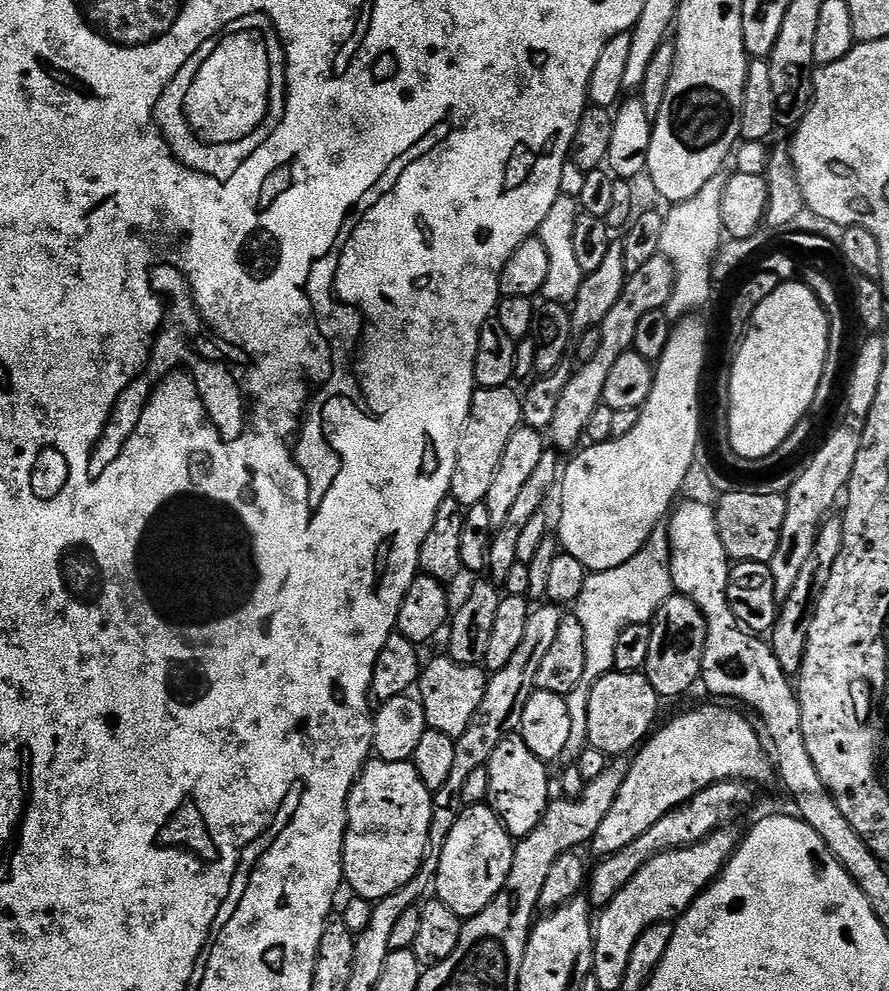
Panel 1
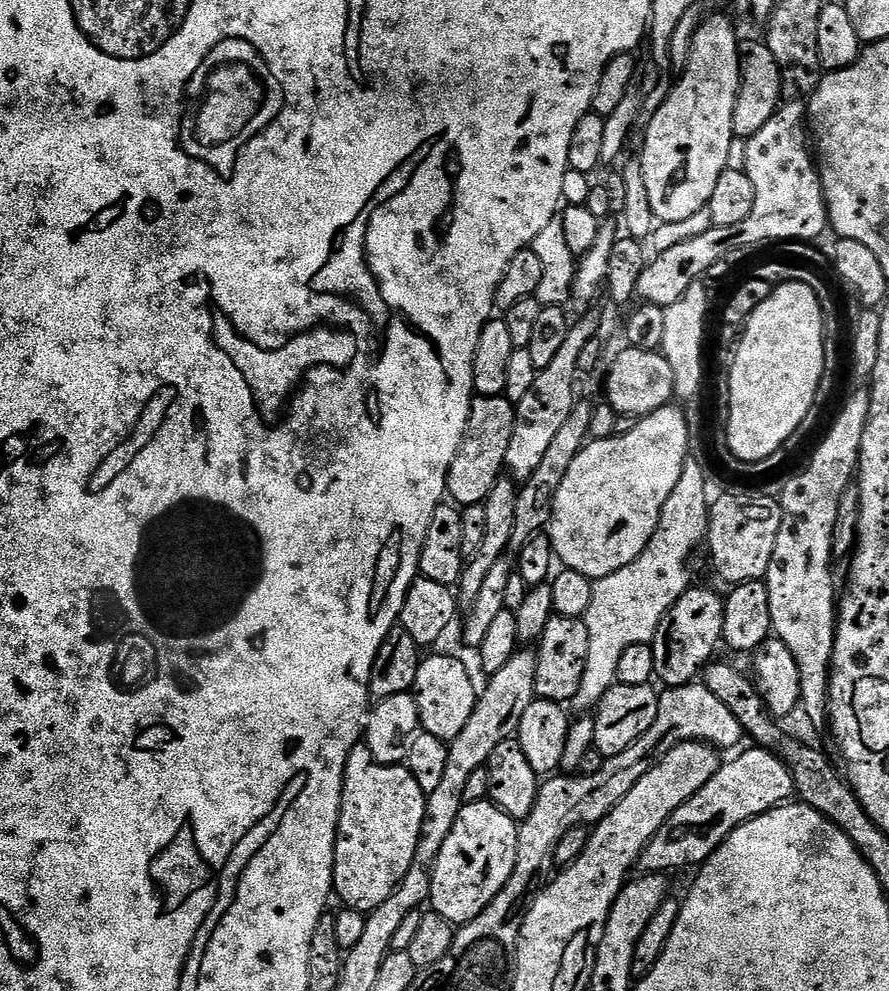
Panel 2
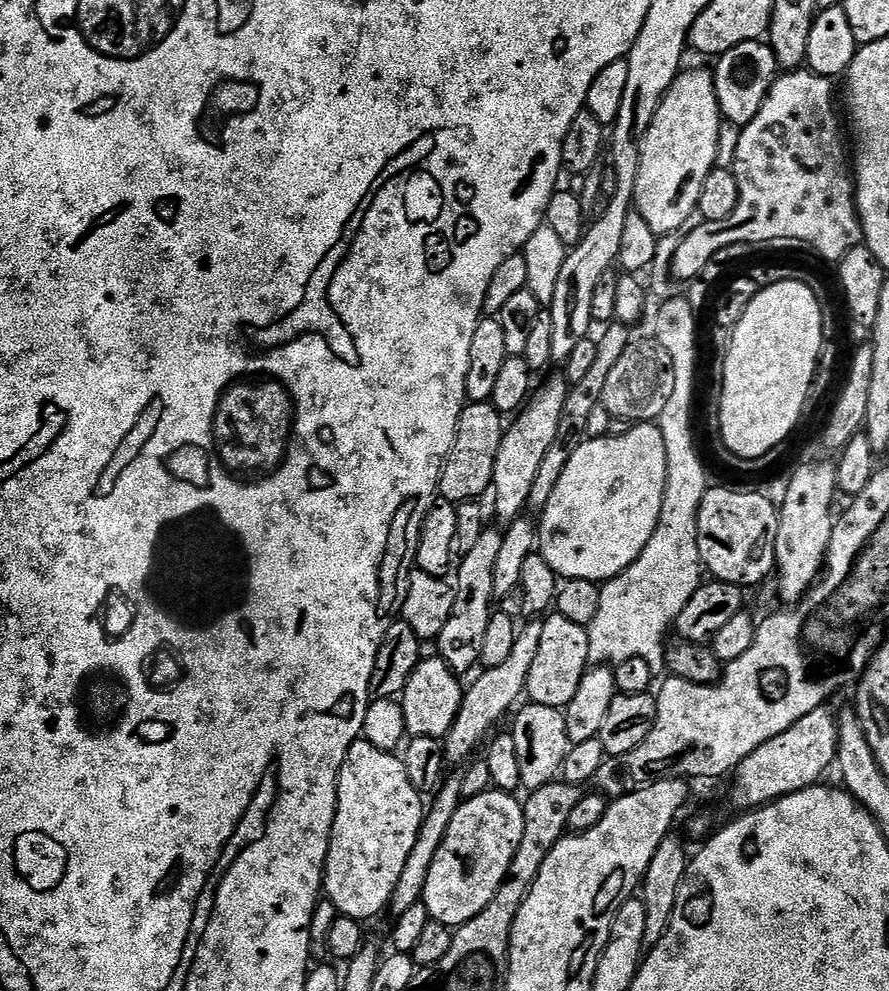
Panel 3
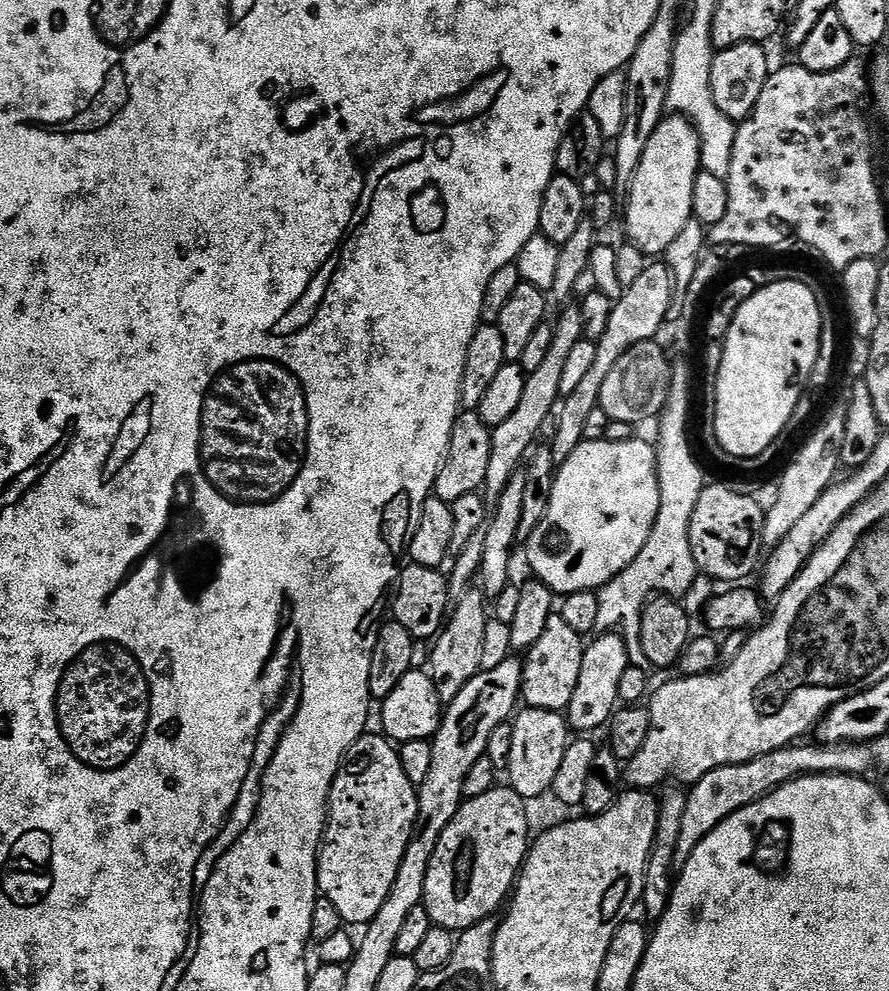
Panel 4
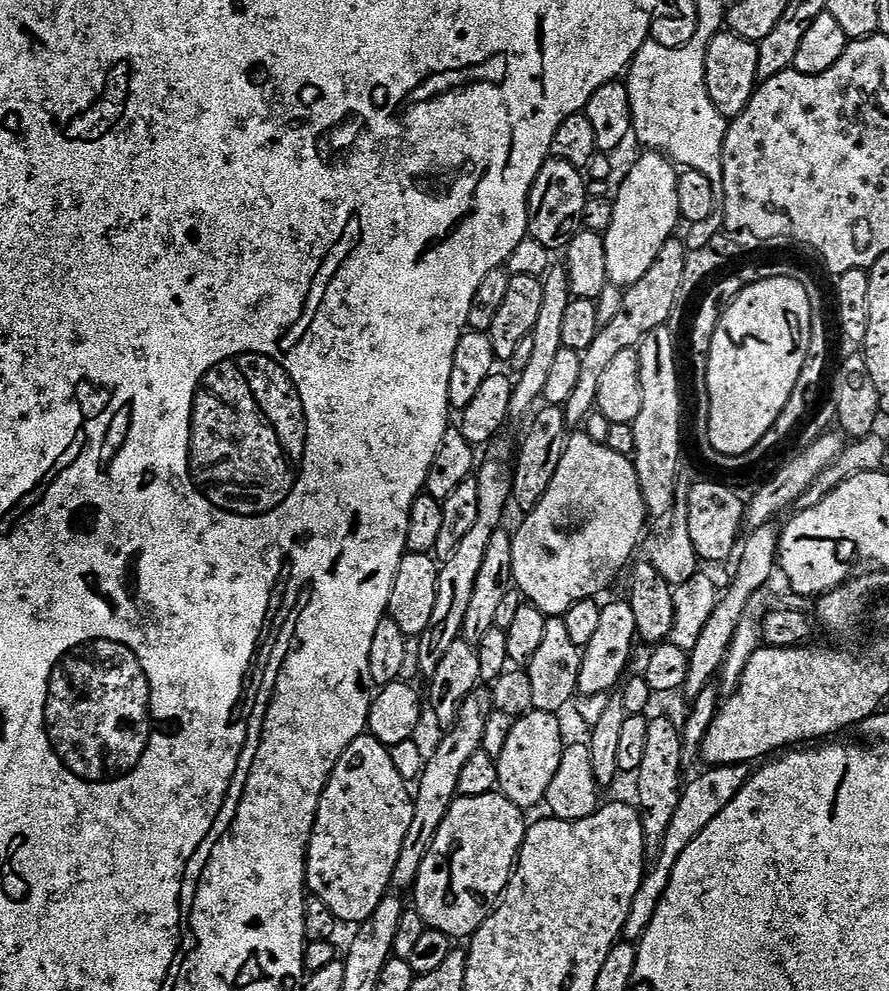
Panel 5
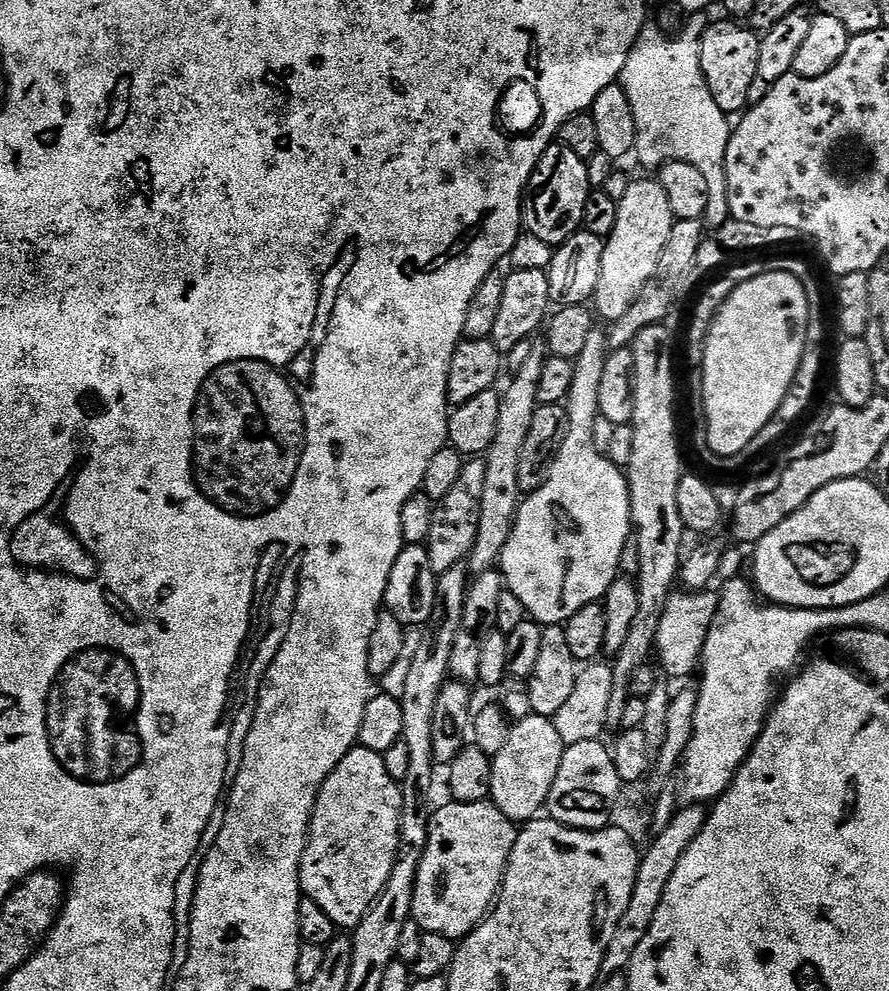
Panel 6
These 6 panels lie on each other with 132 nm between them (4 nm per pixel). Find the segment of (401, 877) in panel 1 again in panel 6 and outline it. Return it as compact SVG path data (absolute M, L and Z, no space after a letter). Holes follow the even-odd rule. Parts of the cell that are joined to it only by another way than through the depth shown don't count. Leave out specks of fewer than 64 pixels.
M359 746L352 748L342 758L342 762L338 762L336 769L326 778L326 782L320 788L320 797L316 800L316 809L312 811L312 827L308 829L308 845L304 851L304 857L300 863L300 890L307 899L318 902L318 906L322 906L322 910L326 910L326 914L330 914L330 918L340 930L352 930L356 925L362 922L362 918L368 909L375 904L380 893L388 884L388 879L392 876L392 867L396 861L396 853L400 850L400 819L402 818L402 794L397 780L390 778L390 770L386 770L386 762L381 753L370 750L369 748L361 748Z

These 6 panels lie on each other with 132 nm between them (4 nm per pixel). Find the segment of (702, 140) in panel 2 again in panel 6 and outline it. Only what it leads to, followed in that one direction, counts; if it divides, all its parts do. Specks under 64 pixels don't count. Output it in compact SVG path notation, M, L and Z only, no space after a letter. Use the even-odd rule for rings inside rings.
M633 179L626 194L618 201L618 222L614 222L614 230L607 236L604 242L602 254L602 274L598 274L598 290L594 297L594 312L605 322L611 322L622 318L626 310L642 294L642 286L650 282L654 270L658 270L658 258L662 258L662 250L666 250L666 242L670 239L670 230L674 223L674 217L670 210L670 198L666 198L666 190L662 190L659 179L636 180Z

